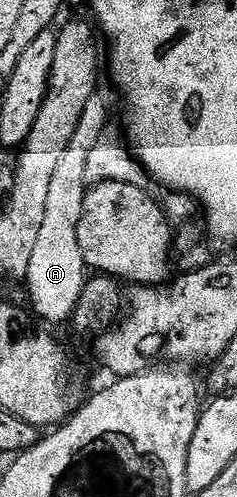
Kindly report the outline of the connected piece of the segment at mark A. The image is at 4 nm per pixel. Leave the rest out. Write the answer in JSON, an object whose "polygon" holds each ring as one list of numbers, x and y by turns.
{"polygon":[[94,93,87,103,83,119,79,119,79,127,75,135,71,135,71,143,67,143,67,151,63,151,59,158,49,184,43,228,39,230,35,242,35,252,31,255,31,267,27,278,29,297,33,300,32,312,38,318,41,316,42,322,68,322,77,310,77,304,85,290,87,266,83,259,83,251,79,251,79,219,83,219,83,199,87,188,87,155,91,155,91,147,95,147,95,143,103,139,104,133,101,132,109,121,109,101,103,93]]}

